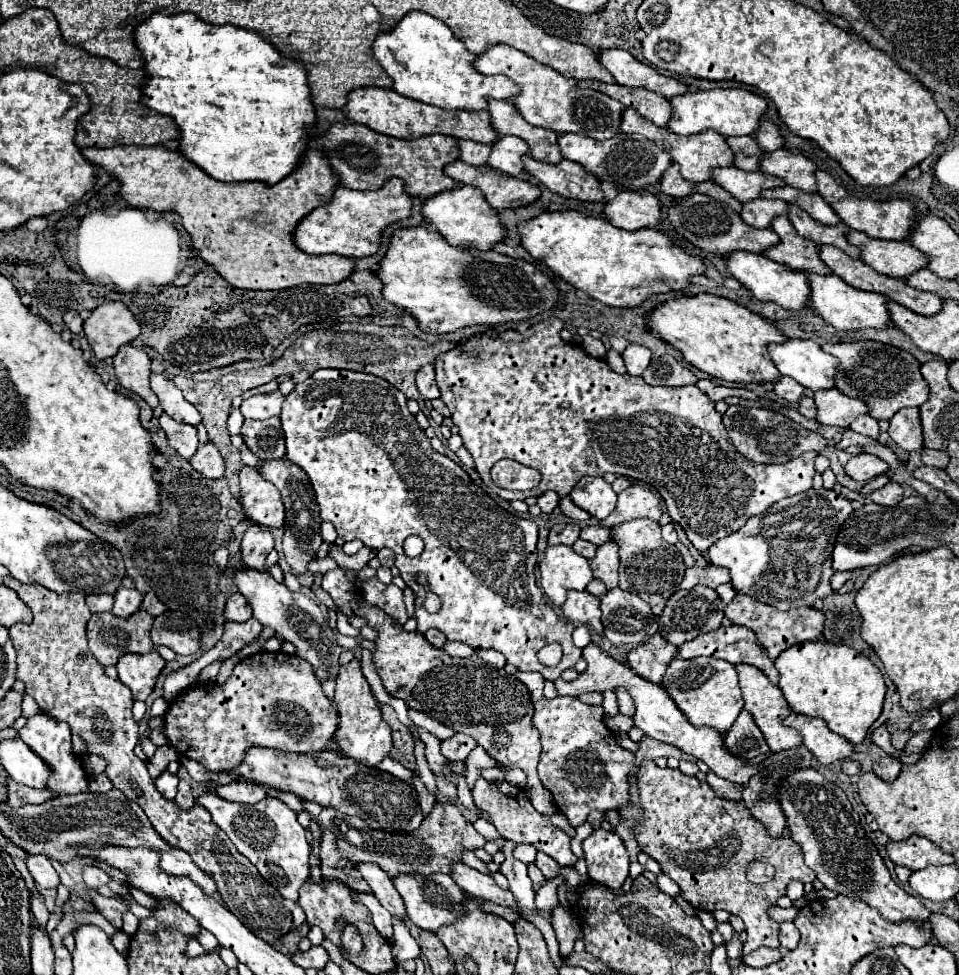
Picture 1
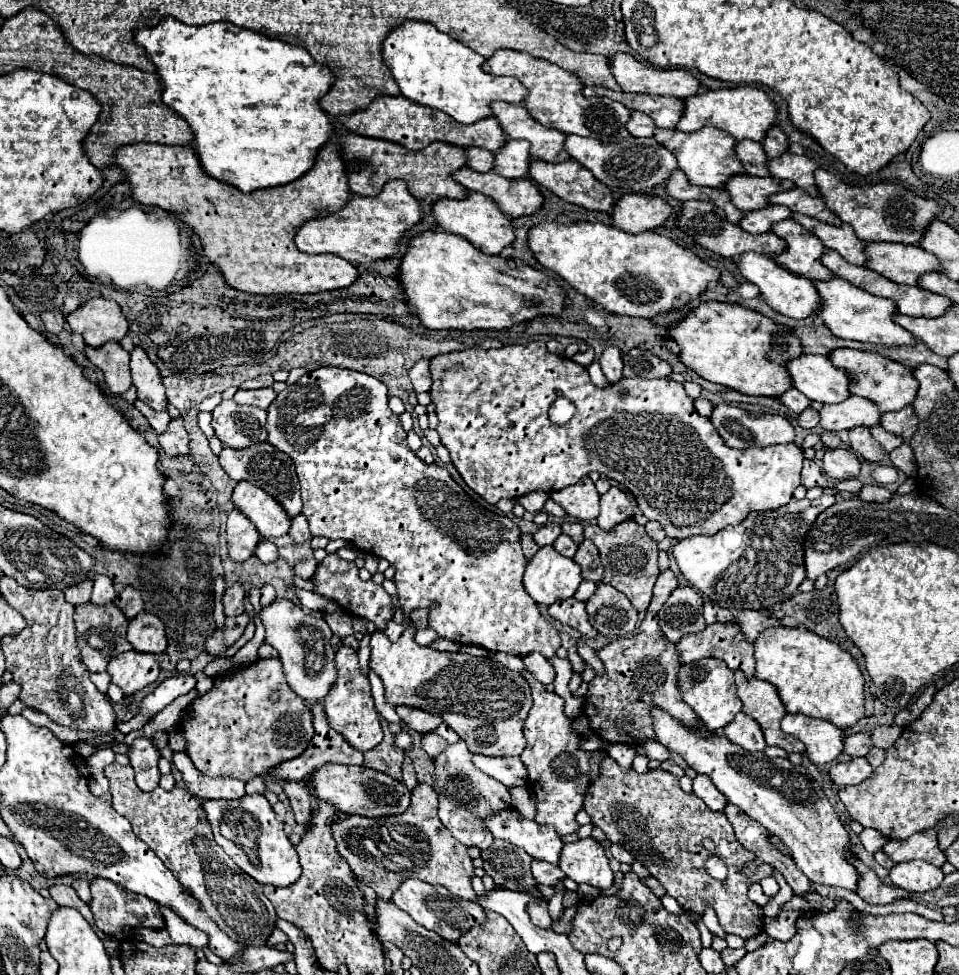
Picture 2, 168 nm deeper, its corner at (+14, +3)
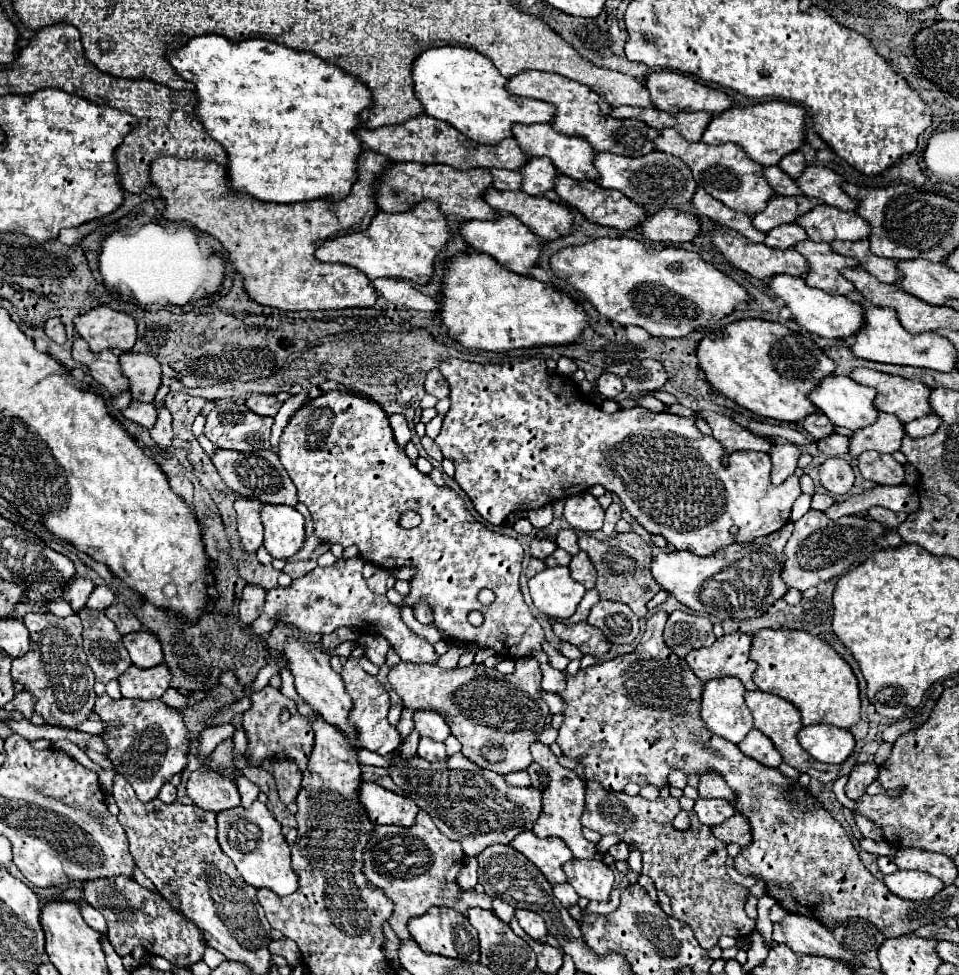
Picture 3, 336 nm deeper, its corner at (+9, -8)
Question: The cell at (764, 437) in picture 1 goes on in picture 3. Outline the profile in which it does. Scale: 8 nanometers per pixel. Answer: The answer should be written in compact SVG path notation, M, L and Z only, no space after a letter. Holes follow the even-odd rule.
M698 412L714 430L714 438L720 440L726 452L738 452L738 450L758 450L768 452L774 442L766 436L754 434L748 428L734 422L730 416L718 414L718 412Z

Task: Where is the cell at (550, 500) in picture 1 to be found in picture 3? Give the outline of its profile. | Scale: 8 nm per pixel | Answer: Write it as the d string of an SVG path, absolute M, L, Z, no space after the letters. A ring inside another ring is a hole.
M548 504L548 506L542 506L542 508L538 508L538 510L530 510L530 512L526 514L526 518L532 522L534 528L546 528L546 526L554 520L554 516L552 516L552 506Z

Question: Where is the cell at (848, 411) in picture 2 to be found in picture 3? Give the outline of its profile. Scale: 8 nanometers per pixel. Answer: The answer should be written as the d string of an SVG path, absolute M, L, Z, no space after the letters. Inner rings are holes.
M880 412L876 422L854 430L850 440L850 452L858 456L864 450L880 450L880 452L896 452L900 448L900 442L904 438L904 426L894 414Z

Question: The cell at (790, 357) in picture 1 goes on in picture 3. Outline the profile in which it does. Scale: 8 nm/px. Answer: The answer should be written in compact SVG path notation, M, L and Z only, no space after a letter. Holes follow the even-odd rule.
M828 374L828 376L822 378L822 380L818 382L818 386L814 386L814 390L808 394L810 402L812 402L820 412L824 412L834 426L842 426L842 428L848 428L848 430L858 430L858 428L870 426L870 422L874 422L874 418L878 416L878 410L876 410L874 404L872 404L874 396L876 396L876 390L874 390L874 388L856 384L852 378L848 378L848 376L838 376L838 374Z

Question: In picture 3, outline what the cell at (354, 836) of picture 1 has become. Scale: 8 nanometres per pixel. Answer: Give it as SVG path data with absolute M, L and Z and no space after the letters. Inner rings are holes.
M420 810L414 826L376 826L370 842L362 852L362 874L368 882L378 886L392 902L394 912L390 916L390 926L400 940L410 938L406 922L418 914L424 914L432 906L448 906L460 914L470 908L492 910L492 898L478 894L476 890L462 890L458 884L458 874L464 862L464 852L458 842L446 838L432 818Z

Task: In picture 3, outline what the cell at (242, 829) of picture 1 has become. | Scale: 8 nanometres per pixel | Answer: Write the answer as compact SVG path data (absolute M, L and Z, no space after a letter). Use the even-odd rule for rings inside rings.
M256 800L250 808L230 808L220 812L218 842L242 878L254 888L270 888L278 896L288 896L298 890L298 874L292 868L290 846L282 834L280 822L276 822L266 804Z

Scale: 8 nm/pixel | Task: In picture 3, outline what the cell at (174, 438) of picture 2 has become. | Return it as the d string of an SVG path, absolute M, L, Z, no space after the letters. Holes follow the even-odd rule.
M166 408L158 410L158 422L156 426L150 430L152 440L160 446L160 450L168 452L172 446L172 438L174 438L174 430L172 430L172 418L170 412Z

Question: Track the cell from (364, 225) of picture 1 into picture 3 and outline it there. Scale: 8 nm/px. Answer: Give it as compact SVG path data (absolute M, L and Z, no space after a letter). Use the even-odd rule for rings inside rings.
M422 200L406 212L378 212L366 230L326 240L314 256L320 262L340 262L354 266L368 278L402 278L426 284L432 276L434 258L446 244L448 236L446 218L438 210L438 204L432 200Z

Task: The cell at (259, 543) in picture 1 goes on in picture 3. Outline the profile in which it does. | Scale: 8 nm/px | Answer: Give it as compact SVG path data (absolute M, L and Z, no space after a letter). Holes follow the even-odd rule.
M238 498L234 502L238 514L238 534L246 552L256 552L262 546L262 522L258 516L262 502L250 498Z

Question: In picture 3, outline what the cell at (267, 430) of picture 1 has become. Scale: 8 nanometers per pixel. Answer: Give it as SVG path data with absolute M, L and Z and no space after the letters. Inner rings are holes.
M220 400L216 408L206 418L204 436L210 438L210 442L216 448L224 450L238 450L238 452L254 452L254 450L266 450L270 448L270 428L274 424L274 418L258 416L250 412L244 404L236 404L232 400Z

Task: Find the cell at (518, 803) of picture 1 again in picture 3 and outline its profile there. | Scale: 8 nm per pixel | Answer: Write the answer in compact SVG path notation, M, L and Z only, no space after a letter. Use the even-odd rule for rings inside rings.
M530 830L518 834L508 846L514 846L520 854L524 854L530 862L538 866L538 870L548 878L550 884L566 882L562 872L562 864L572 858L568 846L560 838L538 838Z

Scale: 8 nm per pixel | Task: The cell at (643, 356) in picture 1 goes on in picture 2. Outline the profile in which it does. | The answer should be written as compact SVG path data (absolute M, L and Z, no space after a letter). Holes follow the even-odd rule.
M607 347L599 359L599 365L609 383L617 383L621 379L623 363L621 363L621 351L617 347Z

